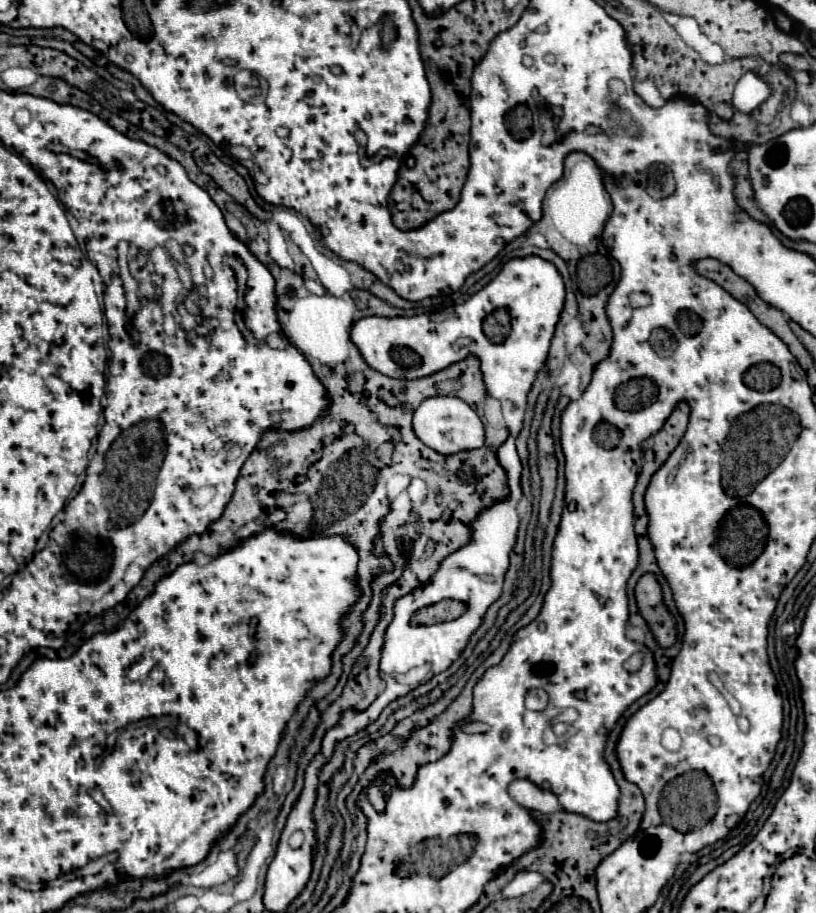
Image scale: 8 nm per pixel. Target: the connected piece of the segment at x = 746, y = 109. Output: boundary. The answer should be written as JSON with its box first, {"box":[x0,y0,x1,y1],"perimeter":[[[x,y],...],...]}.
{"box":[738,72,772,114],"perimeter":[[[748,72],[738,82],[738,110],[742,114],[752,114],[768,100],[770,94],[772,88],[760,74]]]}

